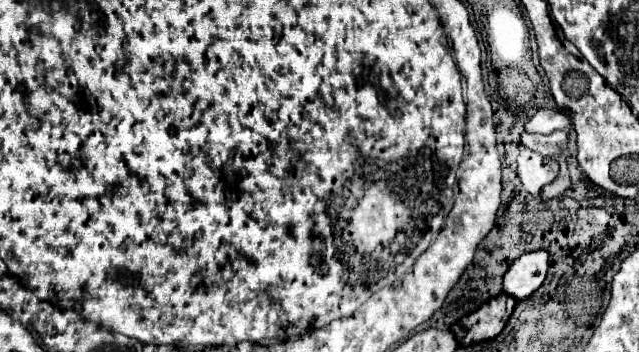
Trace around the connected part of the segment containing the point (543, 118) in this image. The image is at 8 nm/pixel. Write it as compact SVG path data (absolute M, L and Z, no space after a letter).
M537 109L525 123L525 133L551 133L555 129L569 129L569 117L557 109Z

